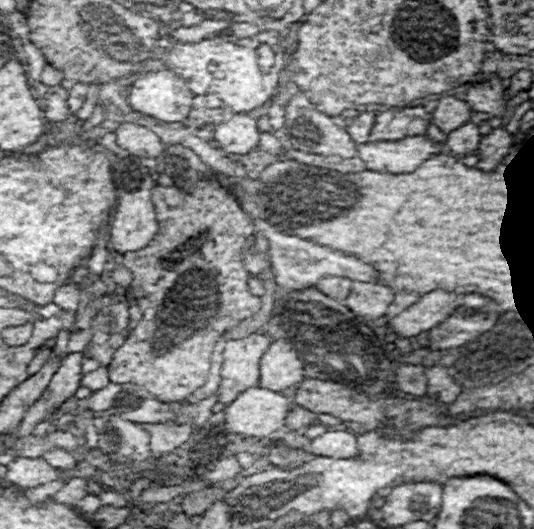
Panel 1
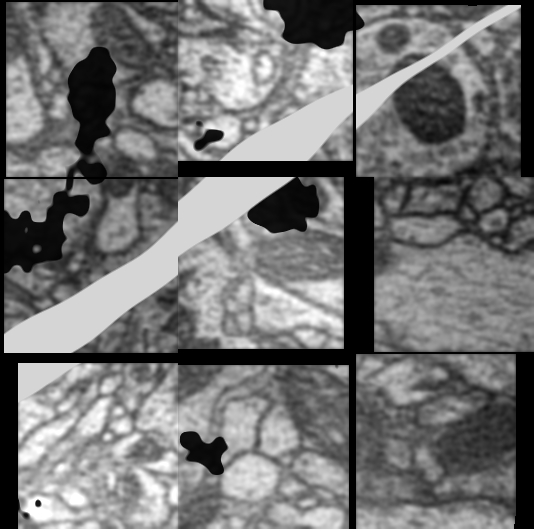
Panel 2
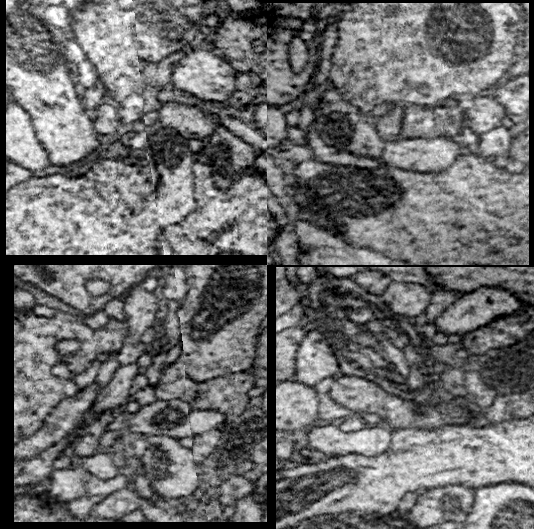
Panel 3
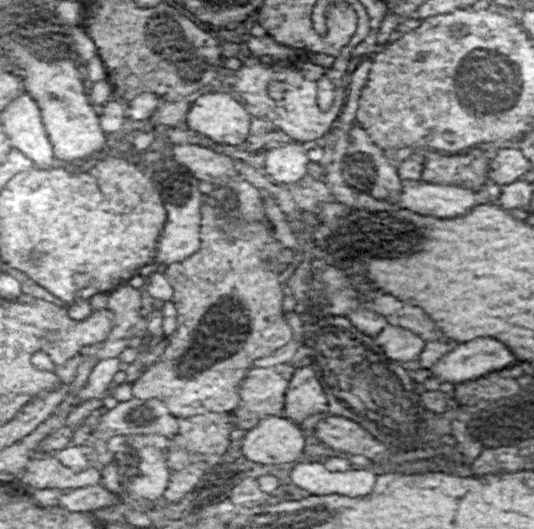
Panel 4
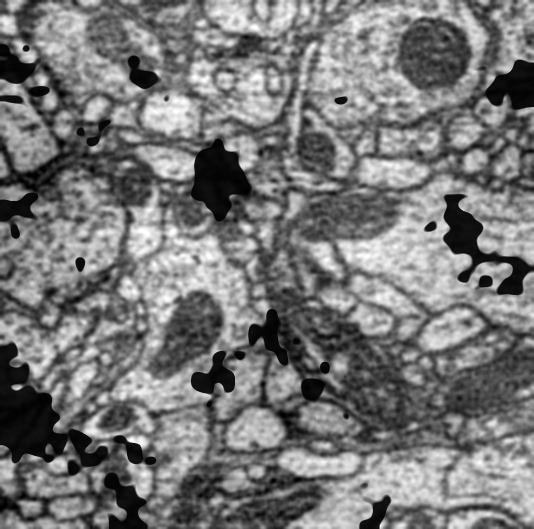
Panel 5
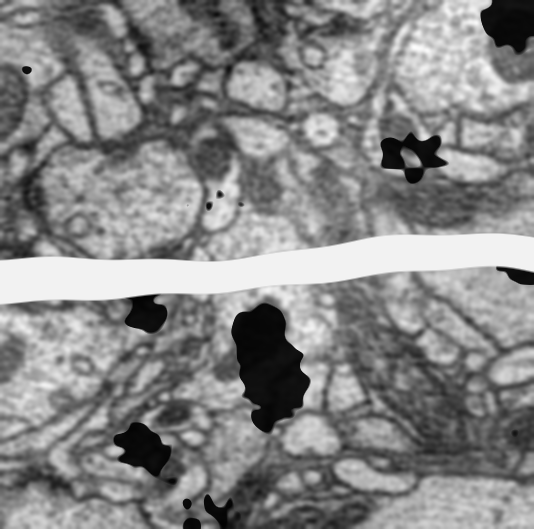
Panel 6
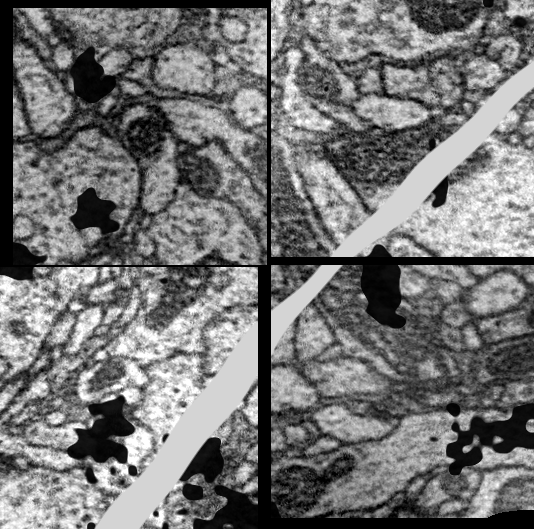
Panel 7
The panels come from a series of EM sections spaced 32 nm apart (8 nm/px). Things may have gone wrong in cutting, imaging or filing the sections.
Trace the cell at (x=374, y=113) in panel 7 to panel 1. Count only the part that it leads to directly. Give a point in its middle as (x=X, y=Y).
(x=407, y=155)

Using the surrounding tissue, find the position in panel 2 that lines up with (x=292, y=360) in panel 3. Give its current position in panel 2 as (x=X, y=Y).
(x=254, y=431)

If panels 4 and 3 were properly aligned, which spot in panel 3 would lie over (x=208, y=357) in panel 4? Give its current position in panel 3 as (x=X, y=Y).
(x=219, y=318)

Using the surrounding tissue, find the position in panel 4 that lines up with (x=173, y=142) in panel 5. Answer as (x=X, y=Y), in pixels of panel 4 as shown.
(x=218, y=146)

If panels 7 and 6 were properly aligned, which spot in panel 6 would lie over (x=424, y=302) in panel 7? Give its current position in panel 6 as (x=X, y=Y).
(x=452, y=371)

